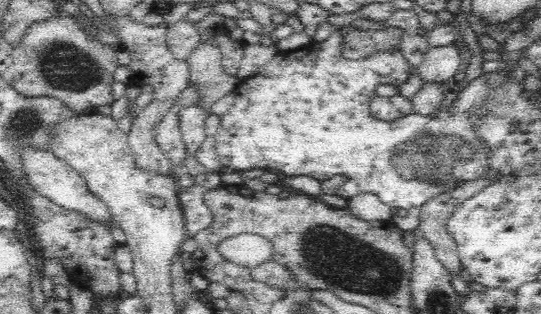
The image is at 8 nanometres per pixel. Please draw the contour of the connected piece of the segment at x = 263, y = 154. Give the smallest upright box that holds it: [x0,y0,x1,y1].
[214,31,514,232]

